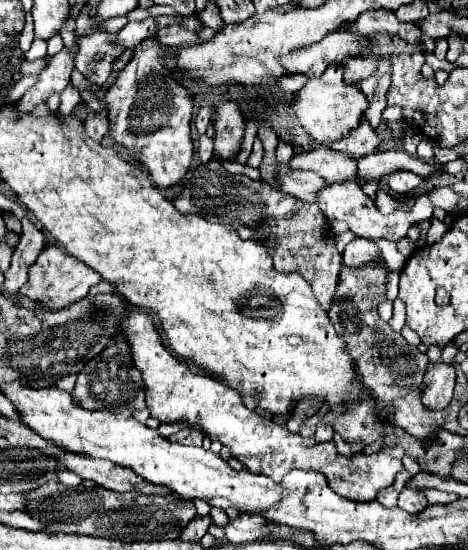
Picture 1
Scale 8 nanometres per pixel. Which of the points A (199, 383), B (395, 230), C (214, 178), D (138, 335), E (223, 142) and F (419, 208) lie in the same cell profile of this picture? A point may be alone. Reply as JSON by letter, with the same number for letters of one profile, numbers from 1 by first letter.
{"A":1,"B":2,"C":3,"D":1,"E":4,"F":2}

